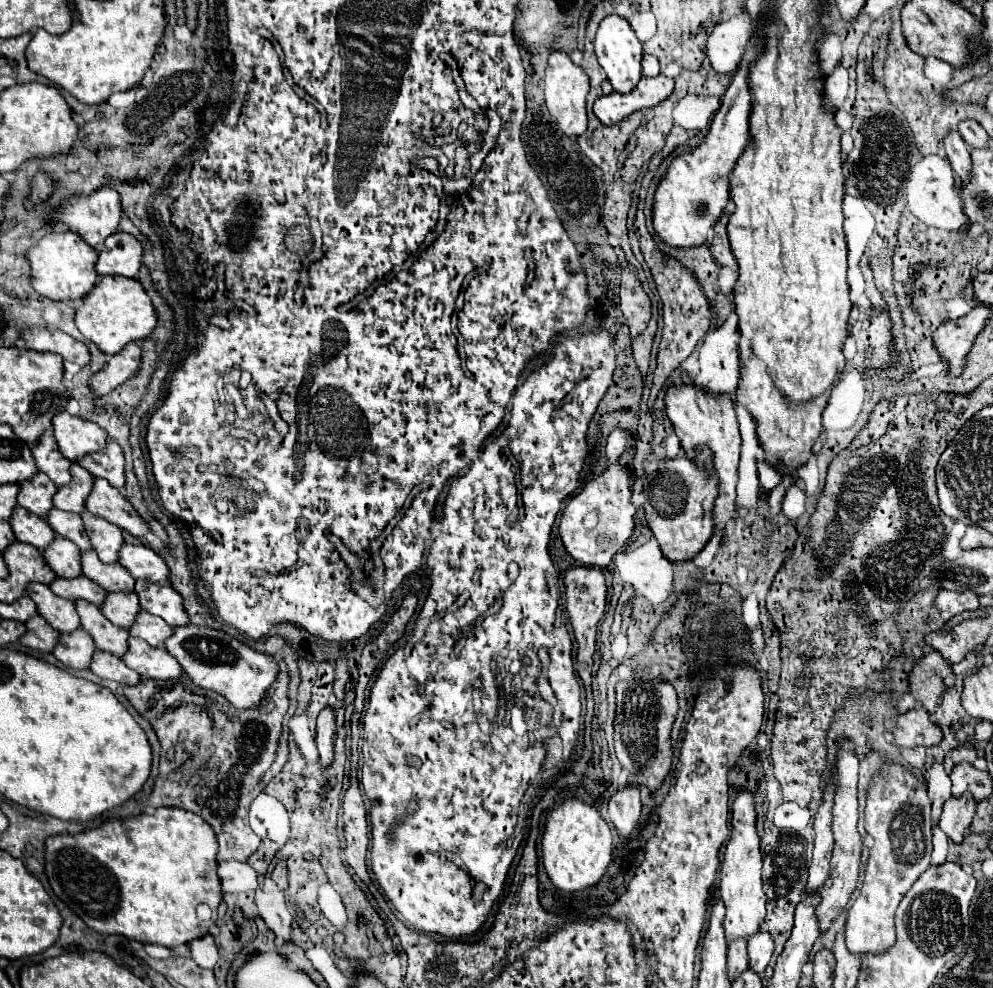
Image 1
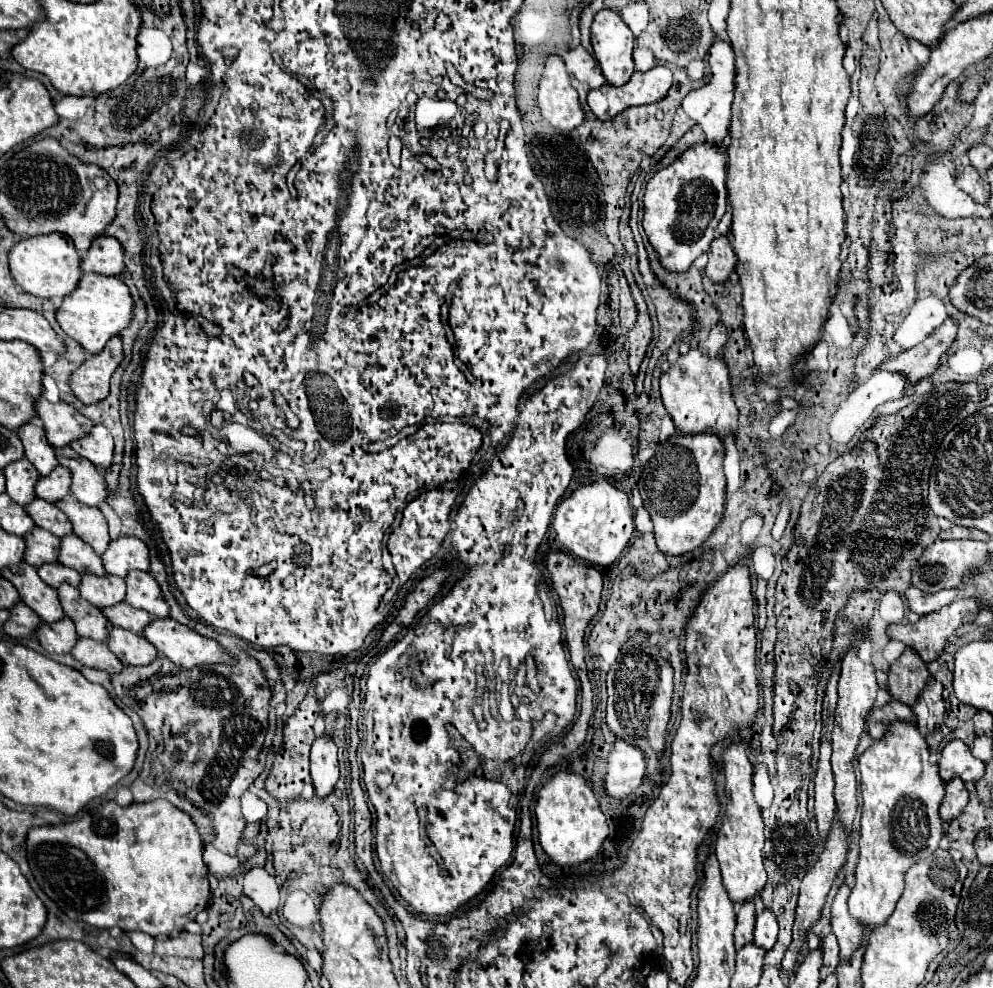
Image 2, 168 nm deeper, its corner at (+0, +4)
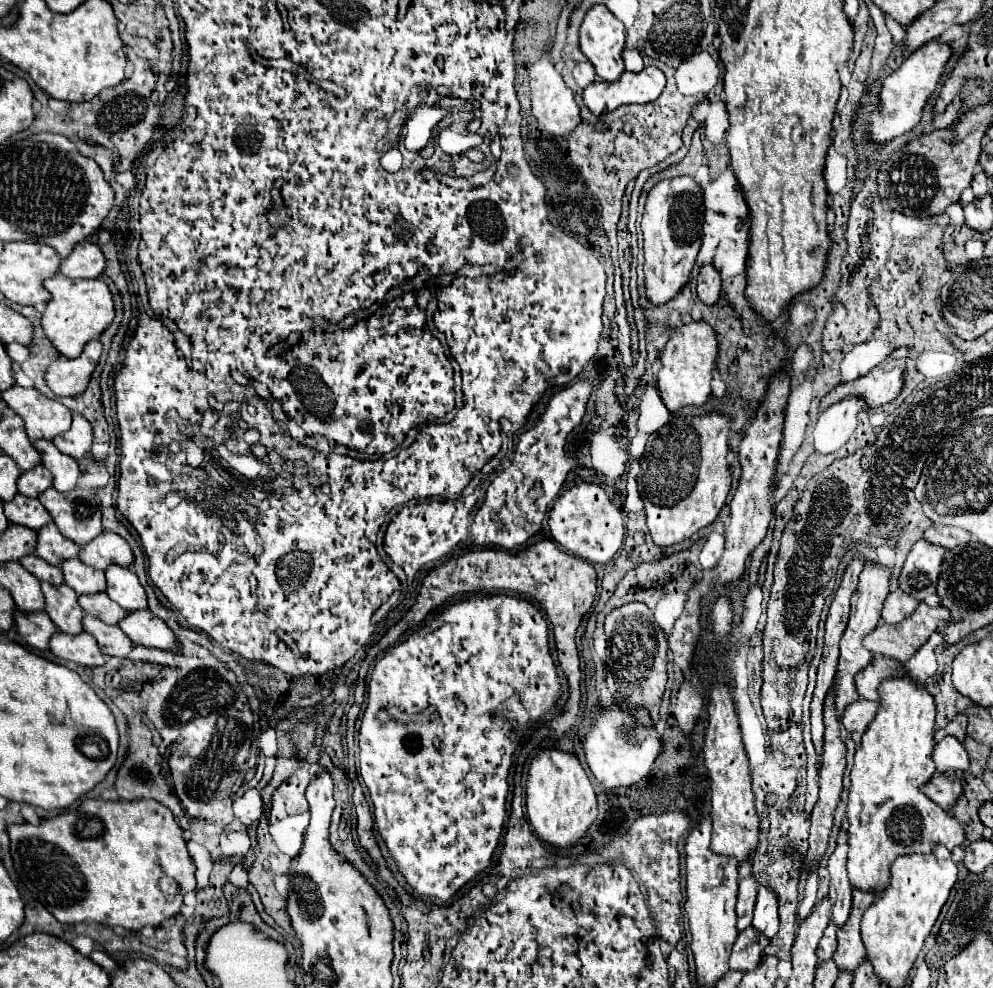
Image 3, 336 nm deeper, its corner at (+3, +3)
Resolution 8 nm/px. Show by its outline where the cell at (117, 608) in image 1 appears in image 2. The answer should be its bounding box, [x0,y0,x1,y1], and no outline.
[78,574,126,608]

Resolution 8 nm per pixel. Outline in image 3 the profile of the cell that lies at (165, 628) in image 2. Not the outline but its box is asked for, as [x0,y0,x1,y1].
[119,609,177,649]

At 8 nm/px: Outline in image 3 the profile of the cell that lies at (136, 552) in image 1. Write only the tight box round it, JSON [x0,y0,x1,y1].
[79,531,133,571]

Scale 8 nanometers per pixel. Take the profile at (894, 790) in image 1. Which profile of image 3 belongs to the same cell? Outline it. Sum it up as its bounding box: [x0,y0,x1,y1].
[847,677,965,891]

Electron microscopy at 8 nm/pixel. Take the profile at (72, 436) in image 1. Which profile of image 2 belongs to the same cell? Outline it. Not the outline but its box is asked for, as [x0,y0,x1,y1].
[36,398,94,448]

